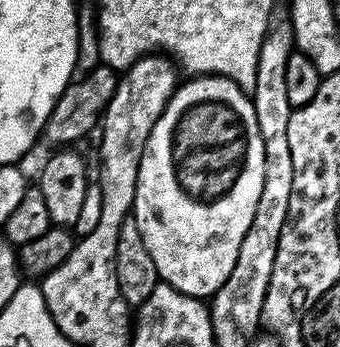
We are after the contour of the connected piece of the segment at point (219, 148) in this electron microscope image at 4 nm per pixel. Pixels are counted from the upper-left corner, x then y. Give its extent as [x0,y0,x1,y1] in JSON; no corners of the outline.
[133,76,265,298]

